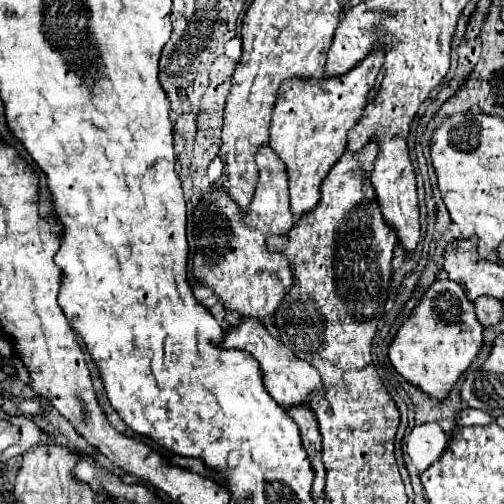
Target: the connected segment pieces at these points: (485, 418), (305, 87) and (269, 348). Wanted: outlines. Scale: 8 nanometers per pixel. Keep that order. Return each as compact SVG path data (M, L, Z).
M464 407L456 415L454 421L460 427L464 427L464 425L488 425L488 423L494 423L494 419L488 413L480 413L480 409L470 409L470 407Z
M384 41L348 73L340 77L308 79L292 77L284 81L270 121L270 147L288 167L290 207L294 215L302 215L320 201L320 183L336 165L346 149L346 133L356 125L366 105L366 95L374 87L374 79L384 63Z
M252 317L244 319L238 327L228 327L226 335L222 339L222 345L224 347L234 347L234 349L244 349L244 351L248 351L258 361L260 371L262 371L264 389L268 389L270 397L276 399L276 401L280 401L282 407L304 405L308 401L308 395L312 391L318 391L322 387L318 371L310 363L298 359L286 345L282 345L280 341L276 341L266 331L266 327L260 321L252 319Z

